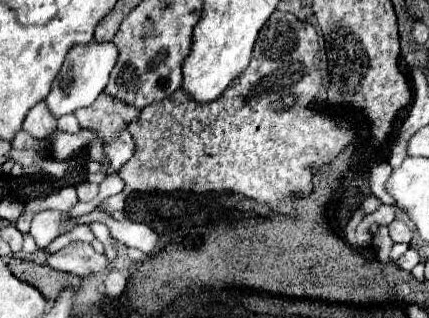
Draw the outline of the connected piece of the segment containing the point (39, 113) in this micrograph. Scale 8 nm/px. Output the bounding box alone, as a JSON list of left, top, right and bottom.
[23,101,57,139]

